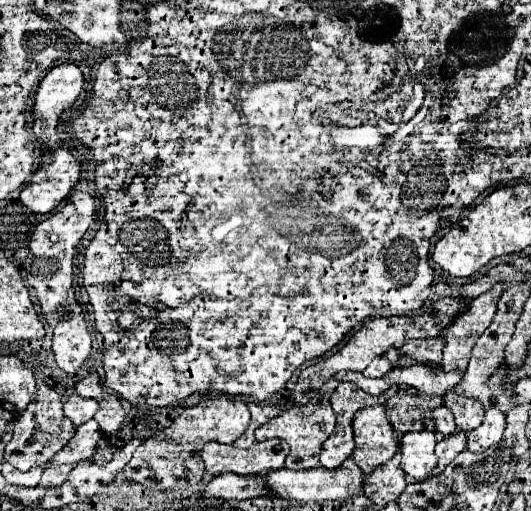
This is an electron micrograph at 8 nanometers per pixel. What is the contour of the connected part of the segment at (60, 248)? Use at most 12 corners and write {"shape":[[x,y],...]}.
{"shape":[[74,192],[36,224],[24,260],[54,332],[54,360],[74,374],[90,356],[72,286],[76,246],[94,220]]}

